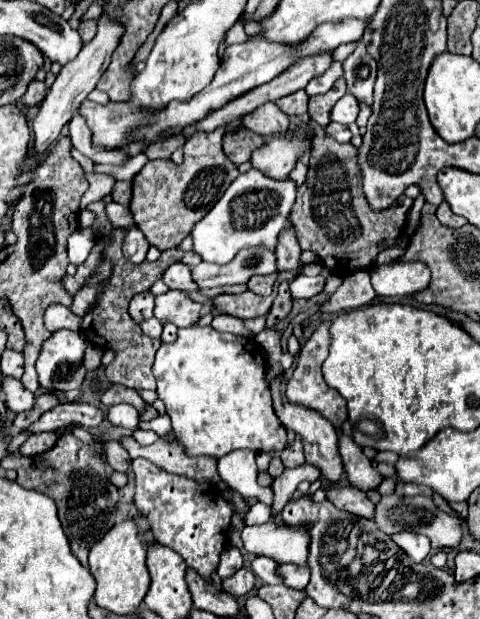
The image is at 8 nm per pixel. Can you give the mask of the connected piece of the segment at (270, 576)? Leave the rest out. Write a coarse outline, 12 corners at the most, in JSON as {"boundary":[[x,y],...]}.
{"boundary":[[266,557],[252,561],[252,571],[264,583],[282,585],[278,563]]}

